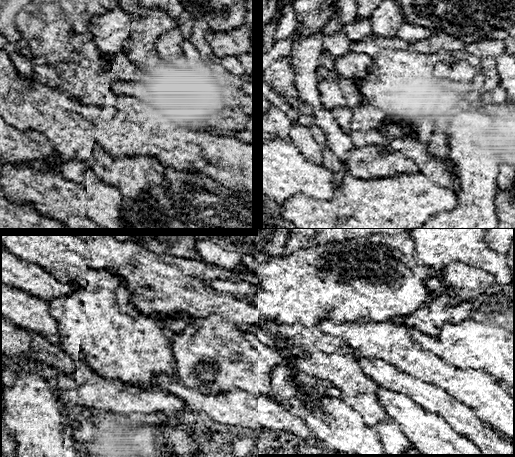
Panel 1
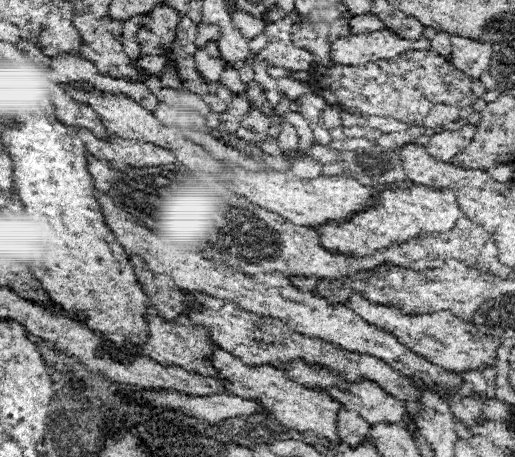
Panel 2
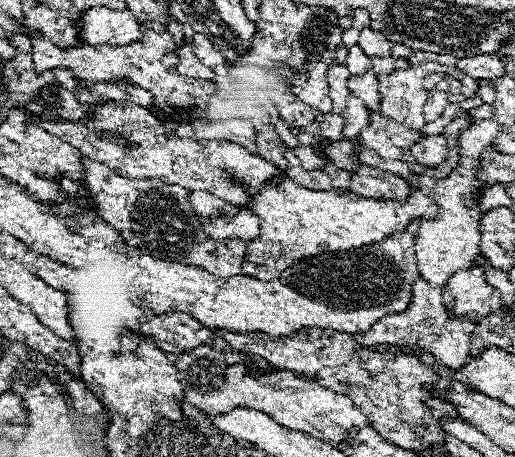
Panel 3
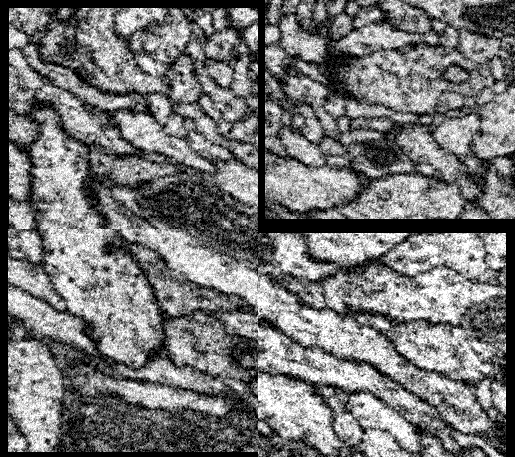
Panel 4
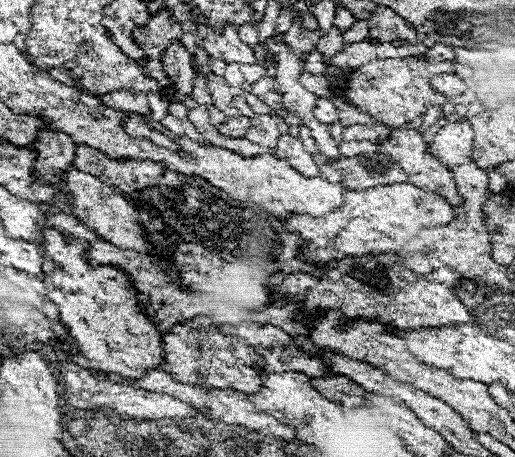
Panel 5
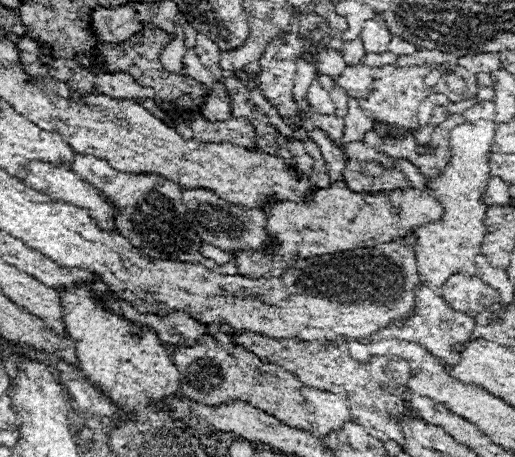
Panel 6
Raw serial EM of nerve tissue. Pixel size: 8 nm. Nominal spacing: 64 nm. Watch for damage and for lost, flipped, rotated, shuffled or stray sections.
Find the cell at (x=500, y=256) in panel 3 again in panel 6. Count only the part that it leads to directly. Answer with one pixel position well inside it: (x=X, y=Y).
(x=506, y=227)

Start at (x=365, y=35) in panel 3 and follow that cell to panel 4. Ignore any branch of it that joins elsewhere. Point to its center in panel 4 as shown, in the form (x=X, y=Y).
(x=411, y=19)

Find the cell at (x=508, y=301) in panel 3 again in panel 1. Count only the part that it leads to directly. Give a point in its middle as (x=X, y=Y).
(x=457, y=234)

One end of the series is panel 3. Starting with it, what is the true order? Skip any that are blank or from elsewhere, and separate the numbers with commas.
3, 6, 1, 5, 4, 2

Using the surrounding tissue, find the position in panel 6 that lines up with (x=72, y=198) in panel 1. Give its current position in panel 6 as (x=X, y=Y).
(x=80, y=189)

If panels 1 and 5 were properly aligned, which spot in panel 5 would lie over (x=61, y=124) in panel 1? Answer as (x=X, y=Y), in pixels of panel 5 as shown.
(x=69, y=115)

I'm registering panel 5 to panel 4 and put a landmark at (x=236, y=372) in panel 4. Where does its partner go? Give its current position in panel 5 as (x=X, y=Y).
(x=228, y=378)

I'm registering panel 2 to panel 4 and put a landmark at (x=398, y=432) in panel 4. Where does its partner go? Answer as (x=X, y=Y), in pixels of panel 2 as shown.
(x=407, y=428)

